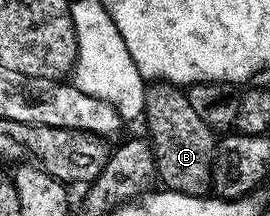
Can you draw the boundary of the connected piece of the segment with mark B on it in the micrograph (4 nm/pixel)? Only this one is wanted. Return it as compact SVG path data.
M165 80L150 82L144 93L143 123L147 125L148 140L154 157L154 170L166 190L187 193L189 196L206 196L212 188L212 165L216 151L217 135L214 128L201 119L192 108L186 92L174 83Z

